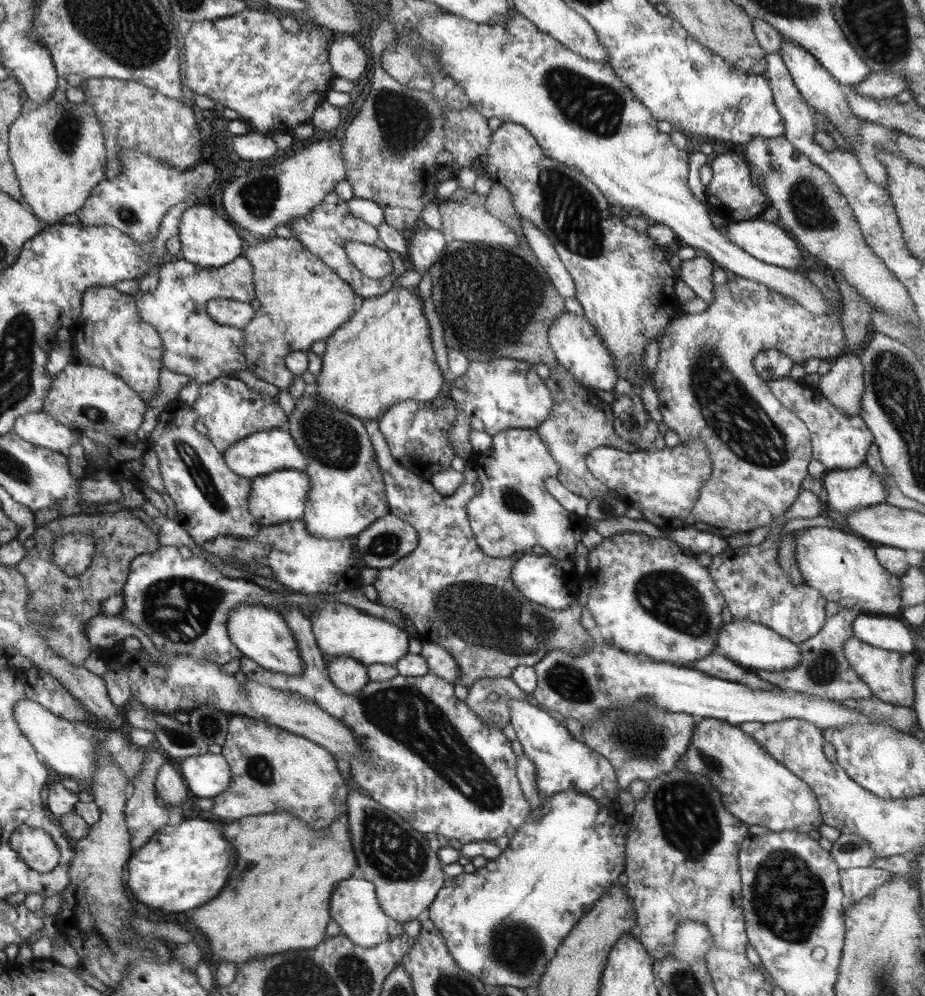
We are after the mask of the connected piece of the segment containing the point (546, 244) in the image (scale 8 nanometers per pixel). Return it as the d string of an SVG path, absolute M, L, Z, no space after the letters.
M521 218L521 229L523 238L530 245L534 256L544 267L544 270L551 278L552 284L564 298L575 297L576 287L574 279L568 272L566 265L561 261L550 239L529 220Z

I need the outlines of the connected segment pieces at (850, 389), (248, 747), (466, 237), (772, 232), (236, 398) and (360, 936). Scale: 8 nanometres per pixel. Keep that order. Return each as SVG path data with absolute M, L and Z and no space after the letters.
M845 352L830 361L829 371L819 378L817 389L838 412L858 416L866 390L863 375L861 358Z
M231 715L228 719L228 732L222 746L221 755L228 760L232 769L232 782L220 795L212 797L212 816L232 822L248 816L268 814L285 810L301 820L308 822L310 828L326 828L341 816L347 814L348 787L343 774L336 766L336 759L329 749L319 745L317 741L298 736L278 725L254 719L244 715Z
M458 189L451 197L441 199L437 206L441 214L443 227L442 231L446 238L454 238L471 243L488 243L491 245L500 244L502 246L519 245L519 234L510 226L506 226L502 220L488 212L485 207L484 196L478 195L476 191Z
M761 217L728 223L726 234L738 248L766 264L795 271L804 262L797 240L780 224Z
M220 377L206 384L199 384L198 400L193 408L198 418L207 426L207 435L214 446L224 455L228 449L254 435L256 432L279 429L288 417L280 408L277 397L268 396L264 392L252 392L242 380L236 377Z
M360 878L342 880L338 883L337 890L333 892L330 903L332 918L340 926L342 935L362 948L374 948L377 944L406 934L404 924L390 918L380 907L376 886L368 880L360 880Z

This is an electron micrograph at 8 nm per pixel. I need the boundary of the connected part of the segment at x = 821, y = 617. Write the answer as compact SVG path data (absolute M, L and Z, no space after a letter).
M800 491L792 507L786 511L785 523L771 529L769 538L761 545L737 548L727 546L724 552L712 555L712 563L707 566L710 576L725 598L725 604L733 618L763 624L797 645L821 631L827 619L824 609L827 600L804 581L802 584L792 583L789 575L778 564L779 546L776 545L776 540L782 527L789 521L820 516L822 505L822 499L812 491Z

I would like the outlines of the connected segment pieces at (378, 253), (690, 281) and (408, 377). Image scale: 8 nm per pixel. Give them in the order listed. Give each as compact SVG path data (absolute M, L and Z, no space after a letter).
M349 242L345 249L354 266L367 277L382 278L392 272L393 262L386 250L361 242Z
M698 253L692 259L683 260L680 266L680 280L690 286L708 305L713 299L713 270L714 262L703 253Z
M393 287L376 298L364 299L360 310L353 314L344 326L338 327L330 338L326 339L326 351L322 354L322 369L316 376L316 384L309 391L322 403L350 413L362 422L378 420L389 412L394 405L403 401L428 403L444 391L443 376L434 356L430 338L430 325L424 317L423 301L412 289Z

